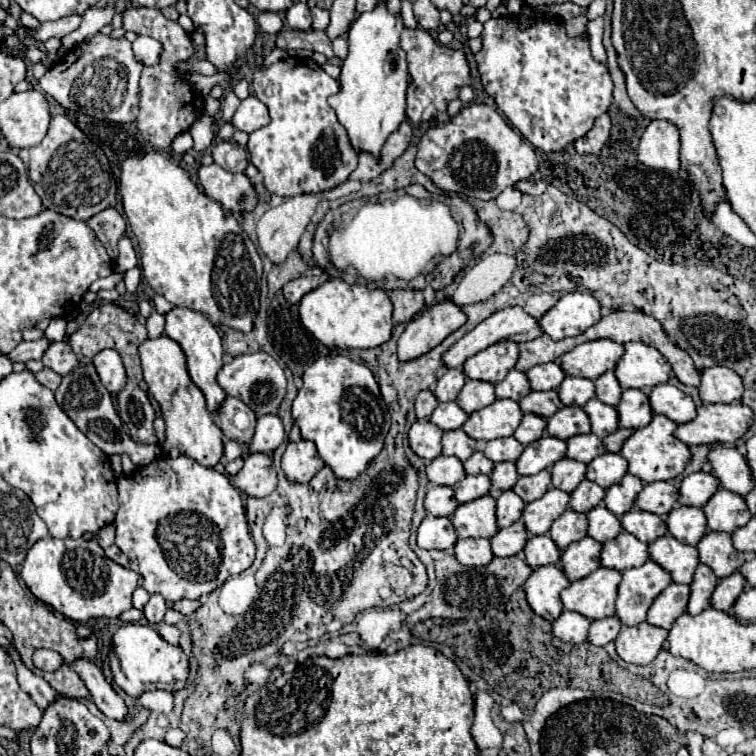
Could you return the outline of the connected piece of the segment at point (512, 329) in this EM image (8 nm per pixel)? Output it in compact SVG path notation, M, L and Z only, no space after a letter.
M508 307L508 309L492 313L480 325L476 325L470 333L466 333L460 341L456 341L454 347L450 347L450 351L444 353L444 365L446 367L462 367L468 357L476 355L478 351L484 351L486 347L490 347L490 345L494 345L494 343L498 343L502 339L508 339L508 341L514 341L514 343L522 343L522 341L538 339L542 333L544 331L540 331L540 321L538 319L528 315L522 307Z

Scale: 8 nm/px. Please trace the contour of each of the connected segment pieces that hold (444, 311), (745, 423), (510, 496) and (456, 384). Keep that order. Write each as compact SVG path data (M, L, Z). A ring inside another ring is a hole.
M440 301L438 305L418 313L404 329L398 339L398 359L418 359L420 355L432 351L450 333L466 323L466 315L452 301Z
M740 401L728 405L702 405L698 407L698 417L678 425L674 435L686 445L734 443L744 437L752 421L752 409Z
M504 491L496 499L496 517L498 517L498 527L510 527L514 521L520 519L524 511L524 501L514 493L514 491Z
M446 369L446 373L438 379L434 395L438 401L456 401L466 381L466 373L462 369Z

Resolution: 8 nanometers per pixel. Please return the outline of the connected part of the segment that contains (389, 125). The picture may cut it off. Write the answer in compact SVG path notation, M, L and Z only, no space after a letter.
M384 5L362 13L348 31L350 51L342 61L340 91L328 97L340 125L348 131L350 145L380 159L382 145L402 121L406 121L406 87L408 67L406 53L400 49L400 31L404 23L400 15L390 15Z

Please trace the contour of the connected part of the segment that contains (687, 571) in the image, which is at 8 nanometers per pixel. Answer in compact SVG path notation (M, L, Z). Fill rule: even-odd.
M670 533L656 539L648 545L650 559L662 565L670 575L674 583L692 583L692 575L700 563L698 551L692 545L680 543Z

